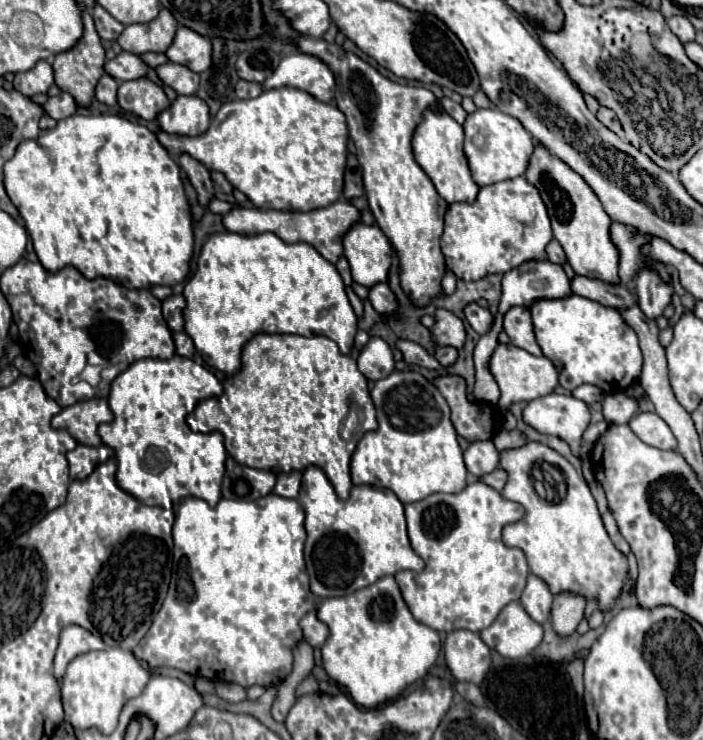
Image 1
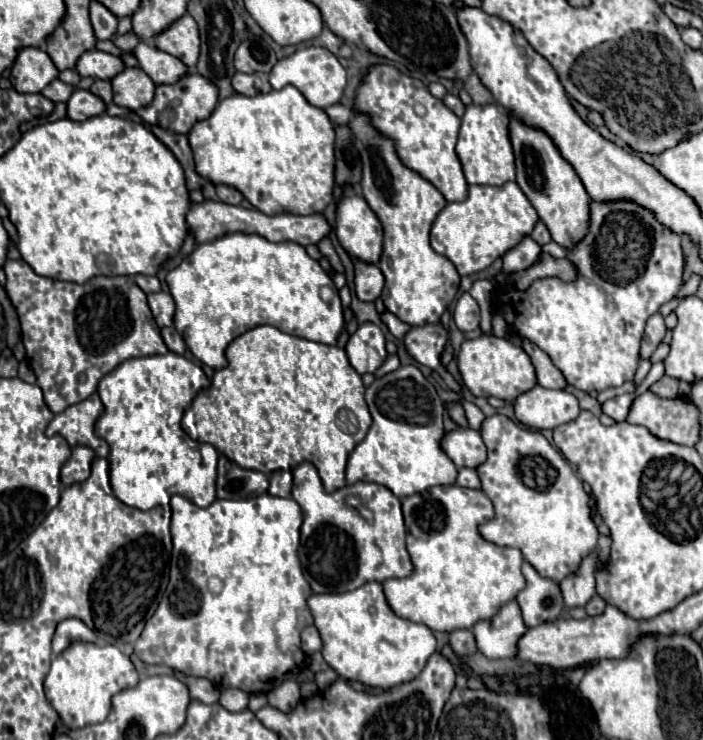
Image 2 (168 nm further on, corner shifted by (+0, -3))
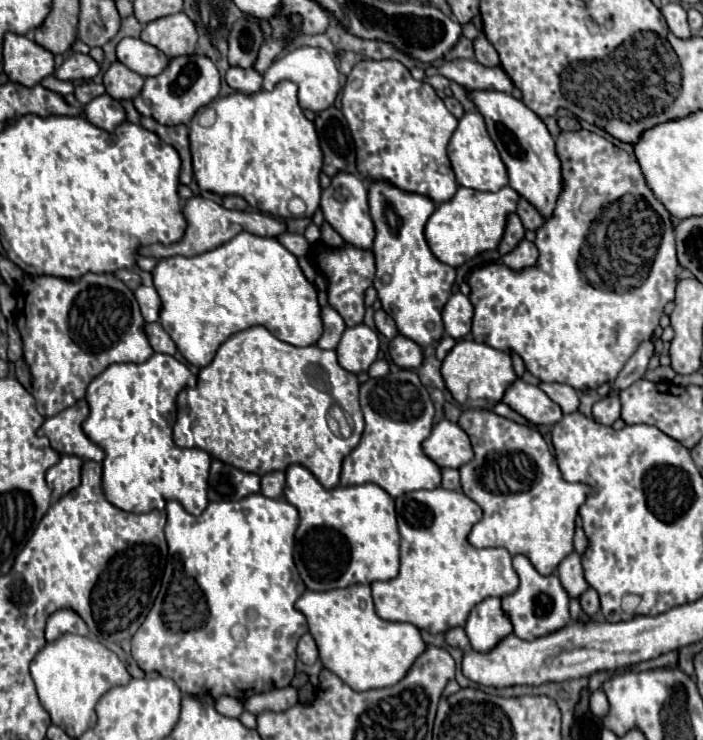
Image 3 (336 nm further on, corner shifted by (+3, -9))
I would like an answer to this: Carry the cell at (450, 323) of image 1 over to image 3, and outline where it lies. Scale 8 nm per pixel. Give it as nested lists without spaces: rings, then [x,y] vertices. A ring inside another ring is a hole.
[[[397,335],[389,341],[389,355],[391,355],[393,363],[397,363],[403,369],[419,367],[423,363],[421,347],[403,335]]]

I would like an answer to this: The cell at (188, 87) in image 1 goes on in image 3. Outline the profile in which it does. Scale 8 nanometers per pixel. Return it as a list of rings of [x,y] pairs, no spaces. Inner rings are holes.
[[[125,37],[117,43],[117,59],[143,77],[161,73],[169,63],[169,57],[165,53],[137,37]]]

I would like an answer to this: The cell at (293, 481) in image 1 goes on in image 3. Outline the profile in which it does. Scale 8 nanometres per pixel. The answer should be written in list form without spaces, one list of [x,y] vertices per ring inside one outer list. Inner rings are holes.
[[[273,471],[261,477],[261,493],[271,499],[279,499],[283,495],[285,487],[285,473],[283,471]]]

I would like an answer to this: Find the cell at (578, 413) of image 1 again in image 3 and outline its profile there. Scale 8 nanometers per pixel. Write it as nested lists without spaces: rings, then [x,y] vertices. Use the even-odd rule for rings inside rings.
[[[515,379],[501,401],[535,425],[553,427],[563,417],[557,403],[553,403],[539,387],[529,385],[523,379]]]

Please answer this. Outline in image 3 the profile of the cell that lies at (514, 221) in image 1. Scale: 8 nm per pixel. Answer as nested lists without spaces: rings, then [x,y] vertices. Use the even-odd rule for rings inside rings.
[[[459,187],[457,193],[447,201],[435,207],[435,213],[425,225],[425,239],[433,255],[451,265],[459,267],[467,259],[475,257],[481,251],[495,249],[503,237],[507,215],[517,209],[519,195],[511,187],[503,187],[495,193],[481,193],[475,189]]]

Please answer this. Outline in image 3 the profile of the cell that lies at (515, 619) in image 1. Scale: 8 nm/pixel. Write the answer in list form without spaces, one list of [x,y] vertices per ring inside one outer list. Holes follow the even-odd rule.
[[[487,597],[477,603],[465,623],[465,633],[471,641],[471,647],[485,653],[485,649],[493,649],[505,633],[511,633],[513,627],[509,625],[509,617],[501,613],[501,599]]]

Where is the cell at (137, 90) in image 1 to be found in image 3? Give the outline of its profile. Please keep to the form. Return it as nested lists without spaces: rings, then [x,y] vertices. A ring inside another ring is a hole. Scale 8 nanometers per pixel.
[[[115,61],[111,63],[111,67],[105,71],[103,75],[103,85],[107,89],[107,93],[113,99],[133,99],[143,85],[143,77],[135,71],[131,71],[129,67],[125,67],[123,63]]]

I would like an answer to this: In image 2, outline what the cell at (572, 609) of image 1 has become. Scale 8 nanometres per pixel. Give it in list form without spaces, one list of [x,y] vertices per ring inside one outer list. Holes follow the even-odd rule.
[[[596,551],[588,559],[584,559],[584,563],[580,565],[580,571],[576,575],[570,575],[568,579],[560,581],[566,609],[584,607],[596,595],[594,561],[596,561]]]

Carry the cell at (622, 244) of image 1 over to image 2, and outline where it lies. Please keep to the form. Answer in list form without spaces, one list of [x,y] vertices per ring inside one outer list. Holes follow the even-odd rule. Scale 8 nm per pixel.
[[[590,203],[592,219],[588,235],[568,253],[568,259],[578,267],[578,279],[564,283],[560,279],[538,279],[530,289],[504,293],[498,299],[500,311],[506,323],[536,343],[548,353],[552,363],[562,373],[564,381],[580,391],[604,391],[608,387],[620,387],[630,381],[640,363],[640,343],[644,325],[660,305],[672,301],[682,289],[684,259],[680,249],[680,237],[668,235],[650,211],[636,207],[636,203]]]

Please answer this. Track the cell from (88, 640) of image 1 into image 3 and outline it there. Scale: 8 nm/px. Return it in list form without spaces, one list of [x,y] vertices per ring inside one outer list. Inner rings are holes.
[[[59,609],[49,615],[47,627],[45,627],[45,639],[55,641],[61,637],[61,633],[77,633],[77,635],[89,635],[89,629],[85,621],[73,611],[73,609]]]

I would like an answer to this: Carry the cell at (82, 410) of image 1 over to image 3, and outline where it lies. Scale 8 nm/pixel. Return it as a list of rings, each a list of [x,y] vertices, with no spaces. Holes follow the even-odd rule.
[[[79,401],[77,405],[57,413],[55,417],[47,417],[37,433],[45,435],[51,447],[61,455],[75,455],[79,459],[93,459],[101,463],[105,457],[103,449],[95,445],[81,429],[81,423],[89,413],[87,409],[87,403]]]

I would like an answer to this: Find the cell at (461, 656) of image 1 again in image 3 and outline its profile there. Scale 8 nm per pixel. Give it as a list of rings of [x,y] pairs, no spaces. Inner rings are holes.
[[[453,627],[453,629],[449,629],[449,631],[445,633],[445,641],[447,641],[447,645],[457,647],[457,649],[465,649],[465,647],[469,645],[469,639],[467,639],[463,627]]]

